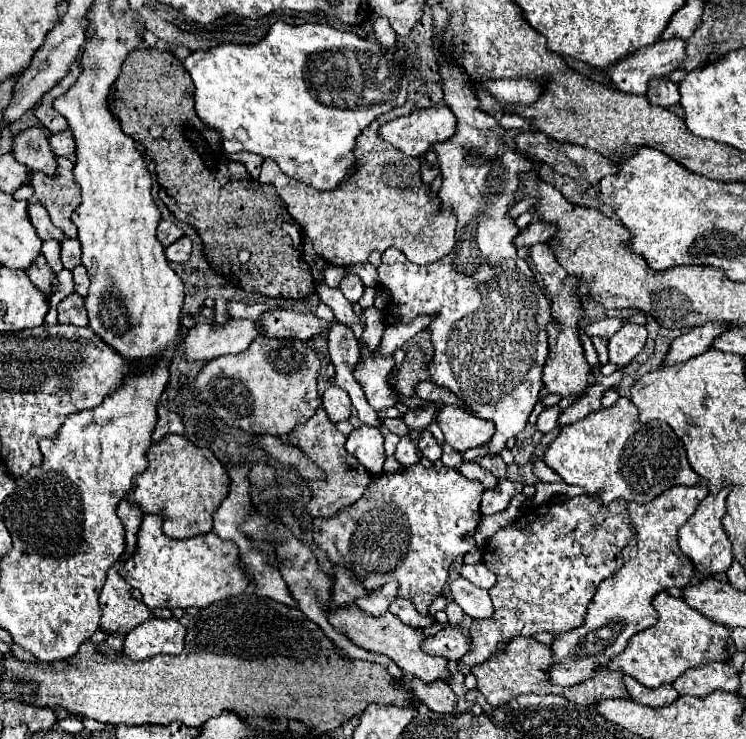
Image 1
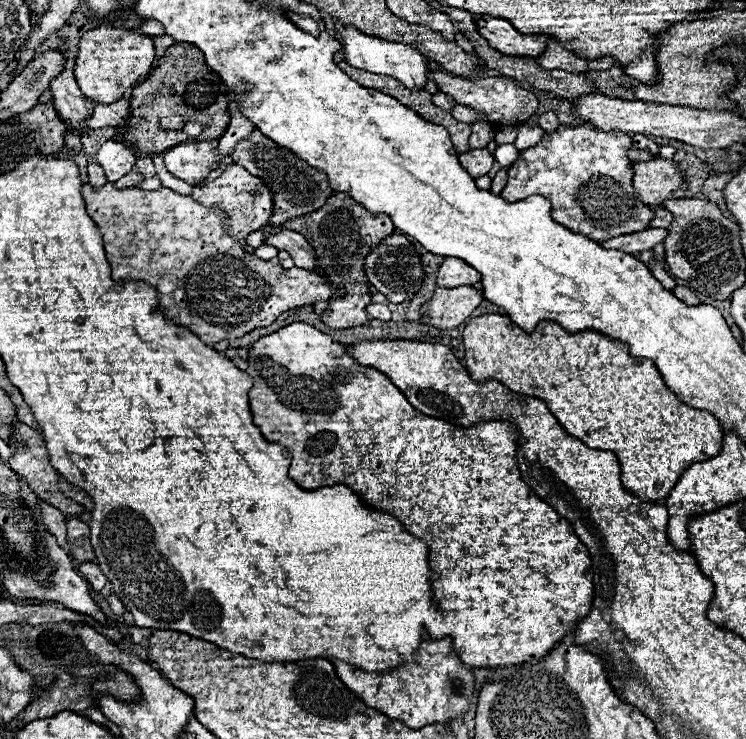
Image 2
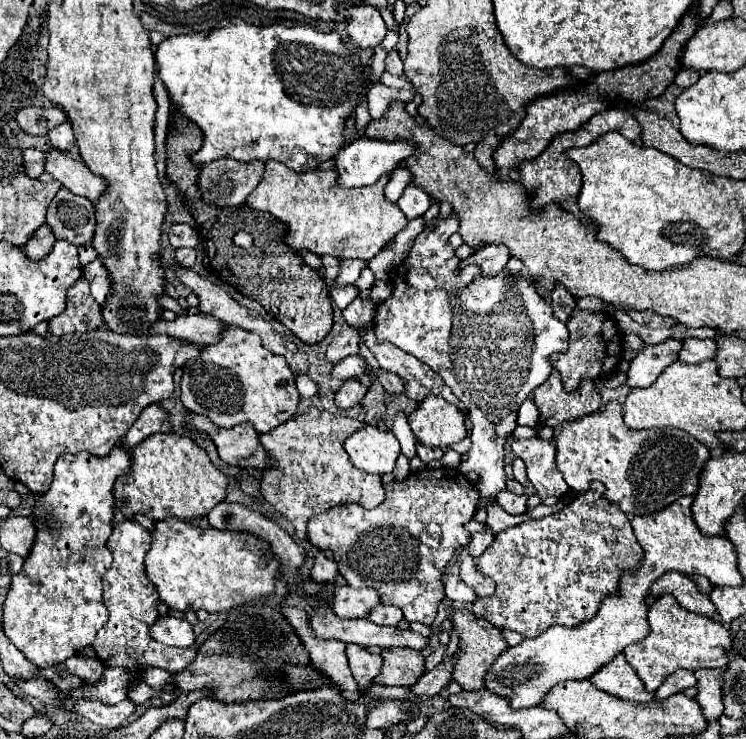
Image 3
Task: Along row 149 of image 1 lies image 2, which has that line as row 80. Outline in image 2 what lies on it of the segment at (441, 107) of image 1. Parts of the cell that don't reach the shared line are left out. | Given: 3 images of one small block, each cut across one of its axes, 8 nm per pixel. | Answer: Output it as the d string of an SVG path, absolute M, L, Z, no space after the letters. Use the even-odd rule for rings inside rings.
M350 26L340 30L340 40L342 40L342 54L346 54L346 60L348 60L350 66L354 66L358 70L372 72L372 74L392 76L412 92L424 90L424 86L428 82L428 74L432 70L430 70L426 58L420 52L416 52L414 48L410 48L406 44L386 42L386 40L380 40L380 38L372 38L372 36L360 34L356 28L350 28Z

